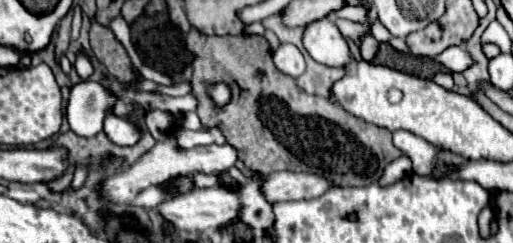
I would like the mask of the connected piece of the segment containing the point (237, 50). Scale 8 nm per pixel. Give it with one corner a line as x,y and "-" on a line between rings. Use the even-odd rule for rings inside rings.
190,30
186,36
186,46
194,54
194,76
192,96
198,100
198,116
202,126
222,124
226,128
226,140
230,146
238,150
238,158
246,168
268,174
270,170
292,170
292,172
310,172
326,178
332,186
366,186
370,182
378,182
386,164
398,158
392,144
392,134
386,128
374,126
362,118
354,118
346,114
342,106
334,100
306,94
298,88
296,80
278,72
272,62
270,46
264,38
258,36
204,36
198,30
-
208,82
228,82
232,86
232,102
222,110
214,108
210,96
206,94

